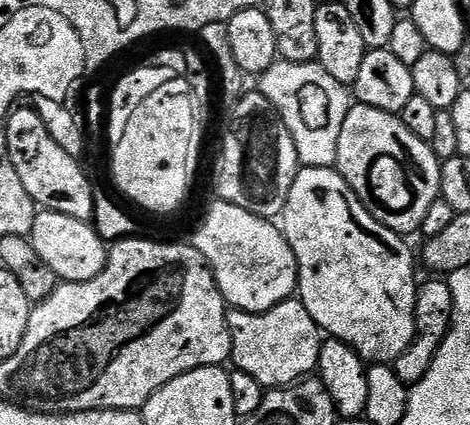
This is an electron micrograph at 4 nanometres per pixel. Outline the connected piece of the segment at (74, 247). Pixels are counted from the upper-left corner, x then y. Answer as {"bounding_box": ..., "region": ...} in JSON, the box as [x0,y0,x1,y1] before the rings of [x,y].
{"bounding_box":[29,210,108,282],"region":[[[40,210],[33,221],[29,238],[41,261],[45,261],[45,265],[49,265],[62,282],[93,281],[93,277],[102,273],[107,264],[108,244],[97,234],[94,226],[81,219],[65,217],[65,213]]]}

